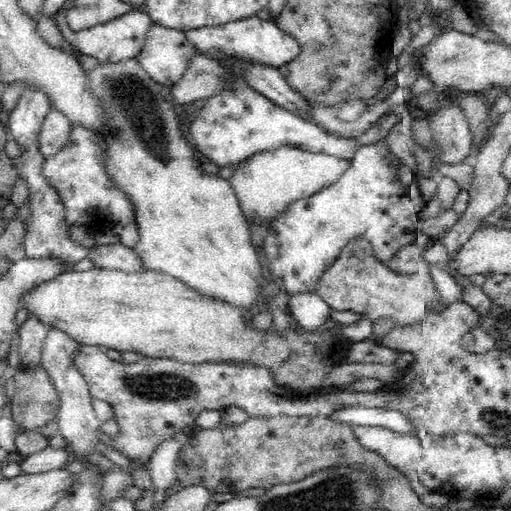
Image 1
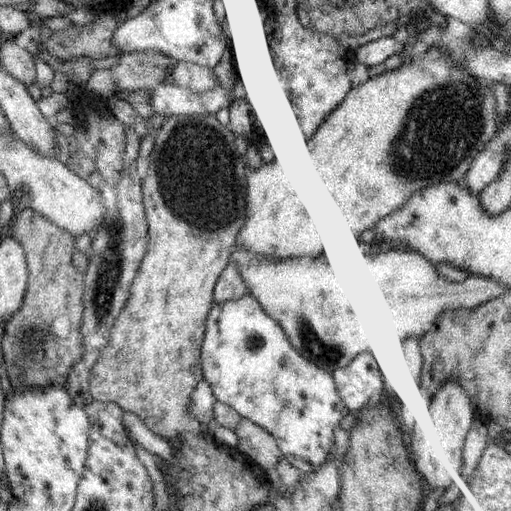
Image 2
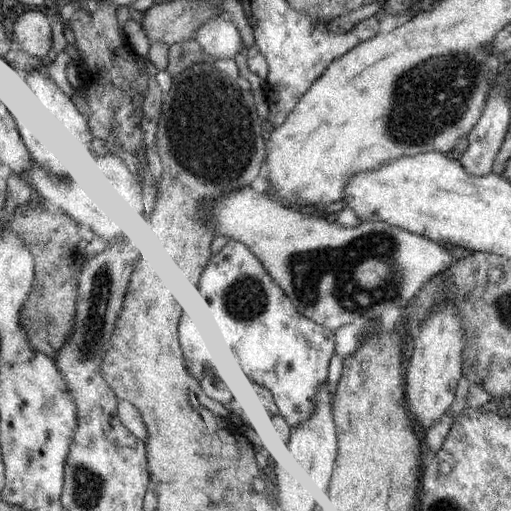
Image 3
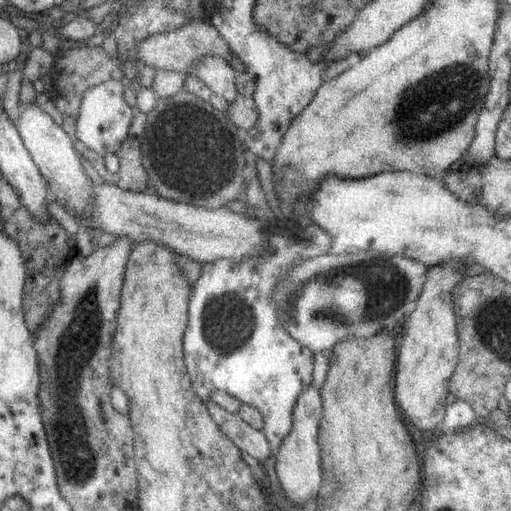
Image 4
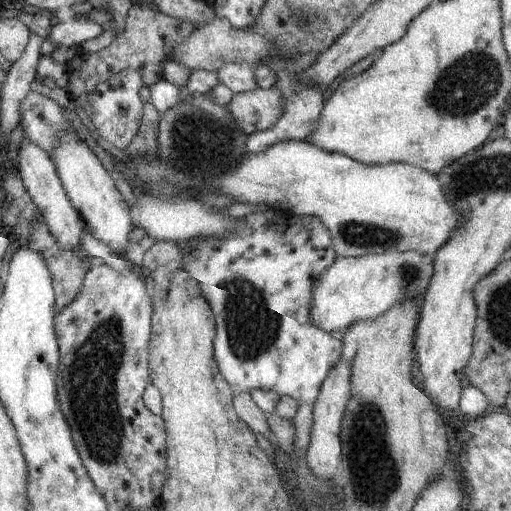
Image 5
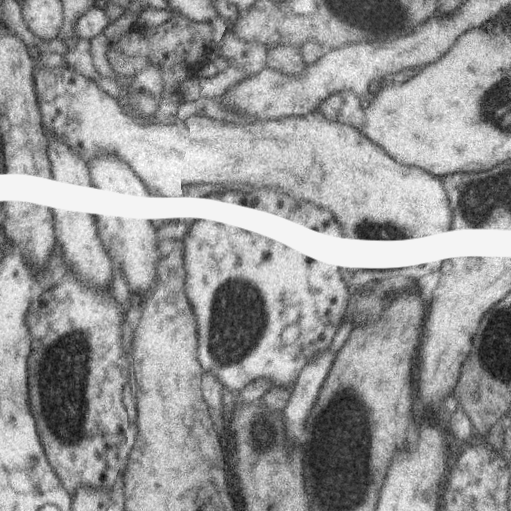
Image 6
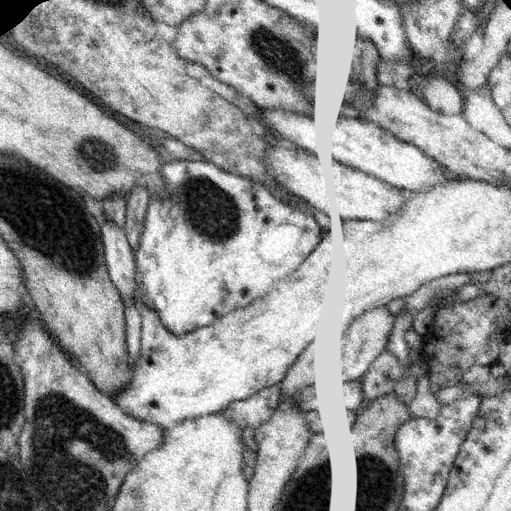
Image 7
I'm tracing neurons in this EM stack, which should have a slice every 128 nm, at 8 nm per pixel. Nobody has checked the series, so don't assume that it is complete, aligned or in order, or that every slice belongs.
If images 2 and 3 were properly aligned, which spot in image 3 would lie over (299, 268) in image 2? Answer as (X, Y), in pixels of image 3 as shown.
(302, 224)

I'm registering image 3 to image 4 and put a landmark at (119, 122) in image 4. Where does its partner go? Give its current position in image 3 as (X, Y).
(138, 99)

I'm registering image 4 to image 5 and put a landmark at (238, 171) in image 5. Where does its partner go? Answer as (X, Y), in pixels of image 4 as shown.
(226, 179)

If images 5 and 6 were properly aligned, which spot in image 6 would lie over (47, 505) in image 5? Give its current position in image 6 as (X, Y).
(5, 497)

